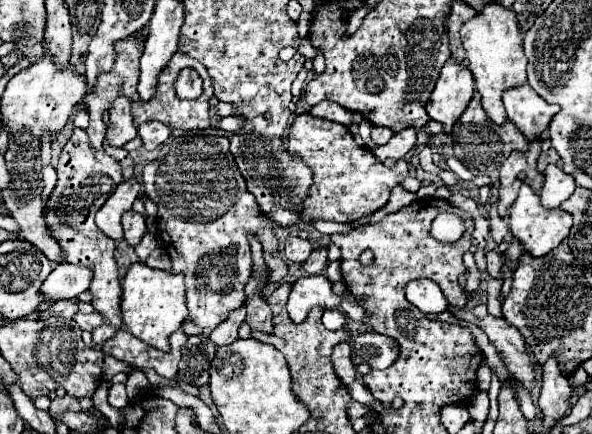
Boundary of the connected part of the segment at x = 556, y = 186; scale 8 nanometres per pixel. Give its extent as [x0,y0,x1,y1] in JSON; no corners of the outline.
[540,165,576,209]

